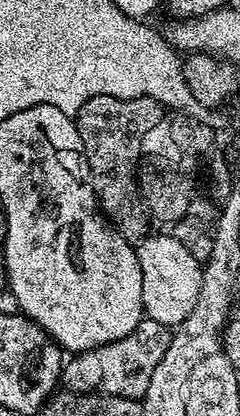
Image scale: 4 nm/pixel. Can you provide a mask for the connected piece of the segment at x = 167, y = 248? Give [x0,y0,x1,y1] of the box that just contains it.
[136,232,202,328]

